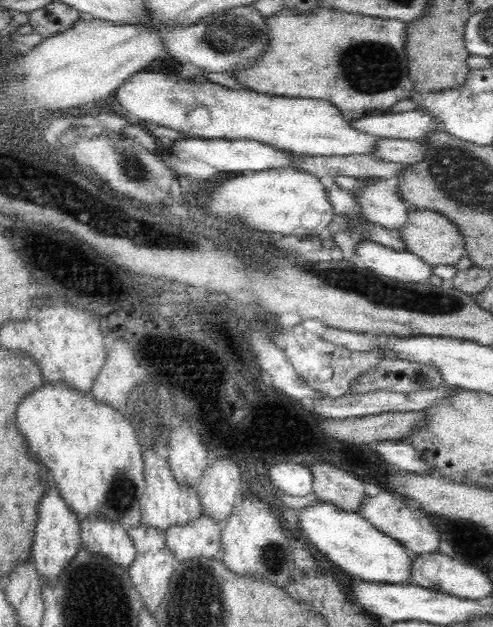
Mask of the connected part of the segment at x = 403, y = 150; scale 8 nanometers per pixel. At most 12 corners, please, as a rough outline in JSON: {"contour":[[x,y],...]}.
{"contour":[[381,139],[374,156],[414,165],[427,154],[424,139]]}

